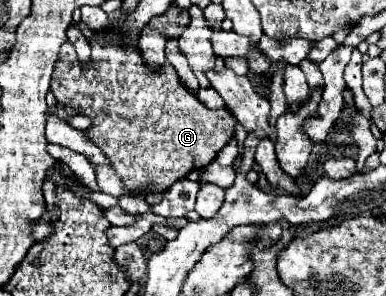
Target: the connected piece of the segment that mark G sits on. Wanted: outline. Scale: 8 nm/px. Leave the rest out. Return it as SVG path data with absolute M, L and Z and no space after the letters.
M107 29L99 31L89 39L89 45L93 49L93 63L89 69L83 69L83 65L77 59L77 53L71 43L61 45L59 59L55 63L53 79L51 79L51 91L55 99L71 109L77 109L79 113L87 115L93 125L85 131L85 137L95 143L107 161L111 163L113 171L123 181L123 187L131 193L165 193L175 181L185 179L187 173L207 167L215 155L221 151L223 145L227 145L233 139L233 131L237 125L237 119L231 115L227 107L223 109L209 109L205 107L193 91L189 91L175 67L165 61L163 67L151 69L137 47L137 39L129 39L119 29Z

